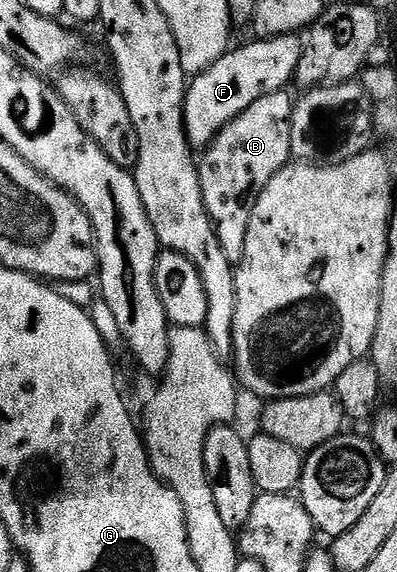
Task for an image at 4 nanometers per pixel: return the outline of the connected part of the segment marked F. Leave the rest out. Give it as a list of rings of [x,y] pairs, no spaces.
[[[280,34],[277,38],[252,41],[246,46],[239,47],[238,50],[237,47],[230,49],[228,54],[215,60],[215,64],[211,64],[211,68],[196,75],[188,83],[185,92],[185,135],[189,137],[190,146],[194,148],[208,146],[228,122],[235,120],[235,116],[239,116],[247,108],[251,108],[251,104],[255,104],[255,100],[259,100],[261,96],[273,94],[276,90],[285,90],[288,82],[294,81],[303,45],[302,39],[297,34]]]

